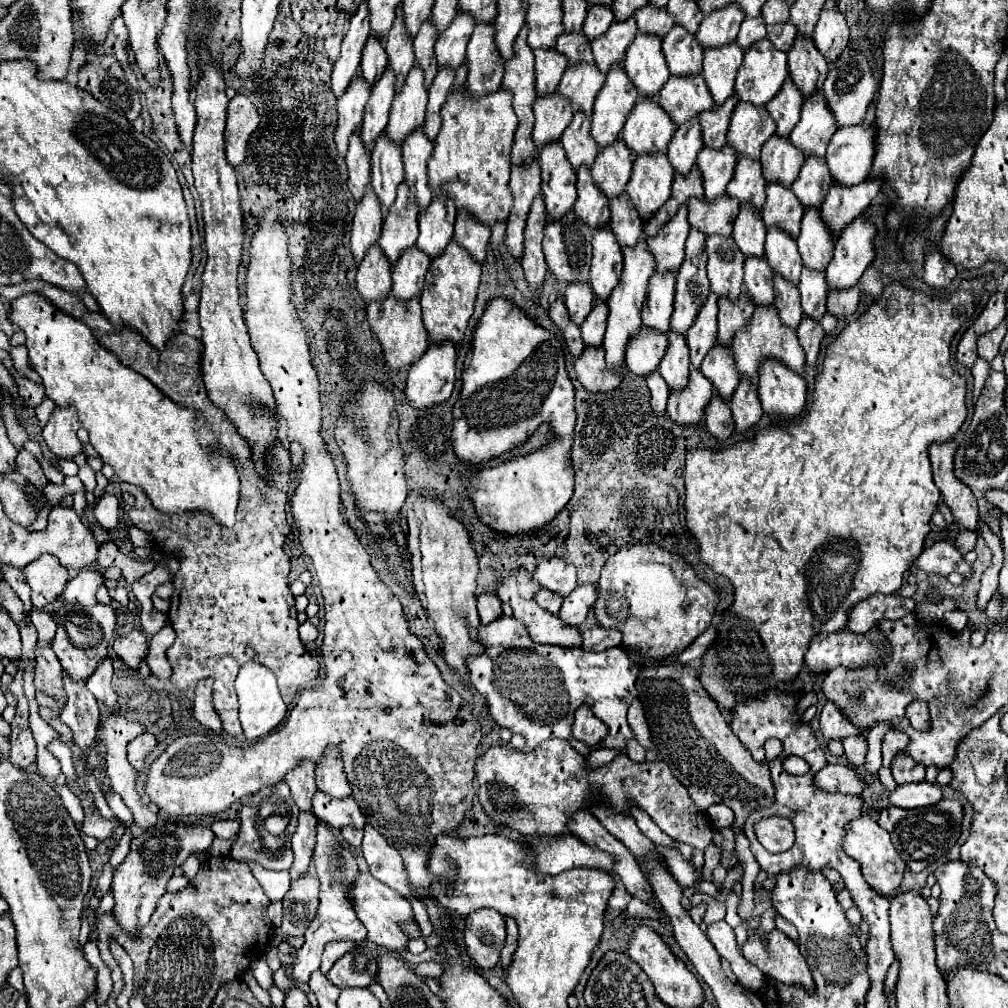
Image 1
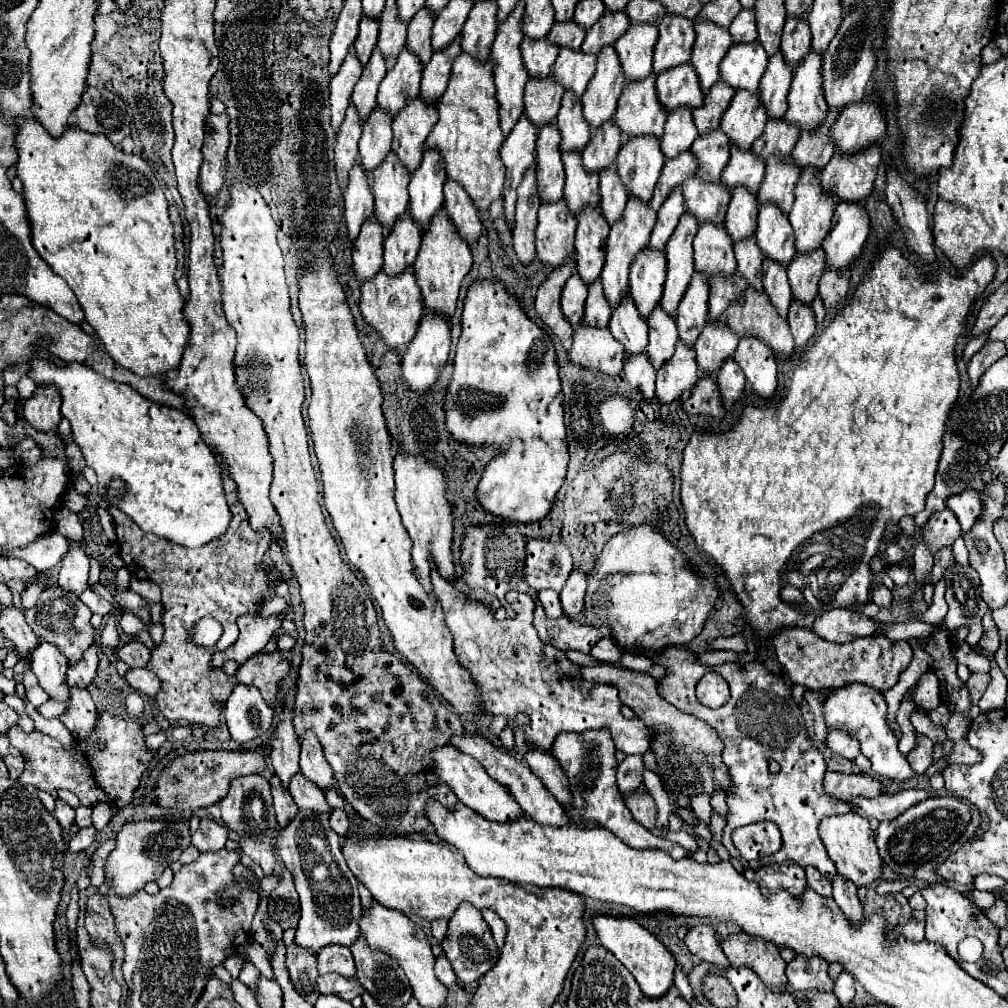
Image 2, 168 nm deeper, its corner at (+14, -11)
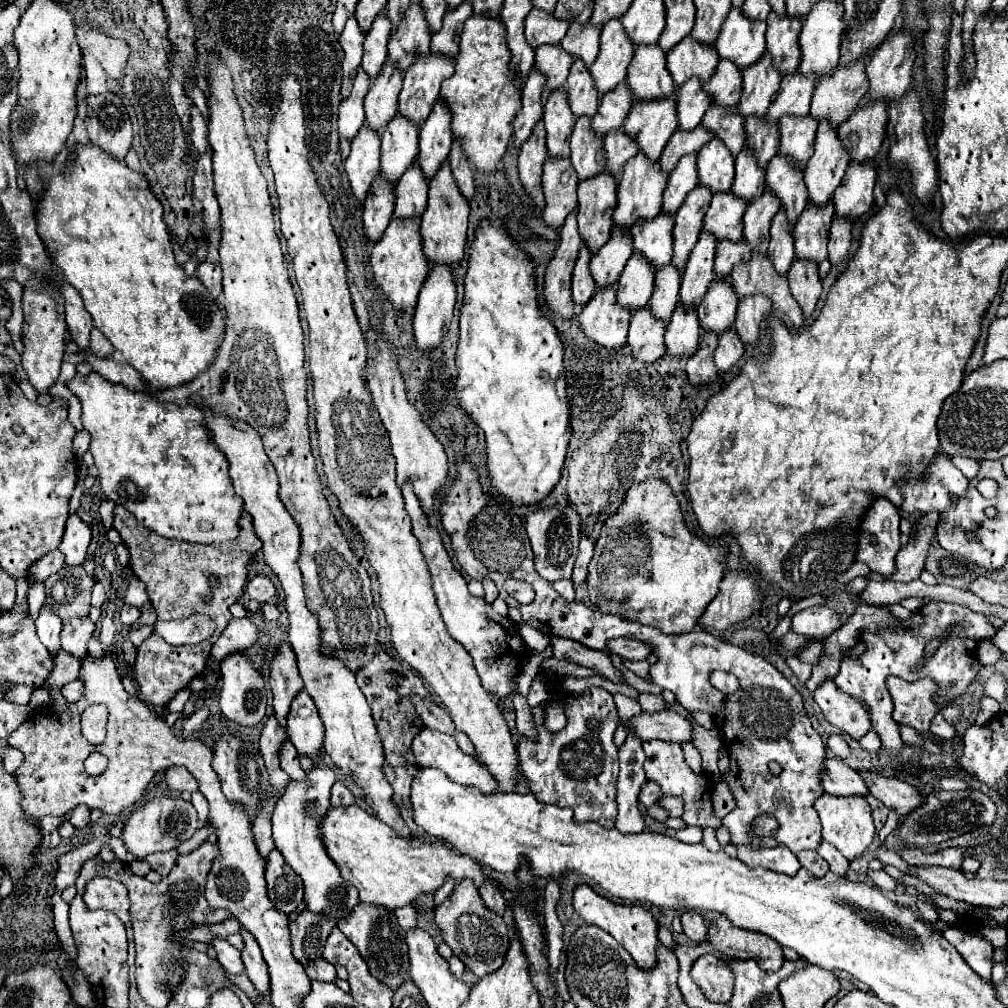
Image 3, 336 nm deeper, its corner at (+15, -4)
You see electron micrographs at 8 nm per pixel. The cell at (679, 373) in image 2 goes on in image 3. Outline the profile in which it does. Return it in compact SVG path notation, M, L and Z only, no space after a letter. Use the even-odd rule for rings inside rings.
M677 303L677 309L673 311L673 317L665 331L667 353L677 357L691 357L693 351L697 351L699 331L701 327L693 305Z

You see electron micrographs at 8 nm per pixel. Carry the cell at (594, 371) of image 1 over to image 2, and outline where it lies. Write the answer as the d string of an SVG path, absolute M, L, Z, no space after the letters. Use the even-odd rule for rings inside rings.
M578 324L570 348L570 362L578 368L614 376L624 368L622 344L610 336L608 328L582 328Z

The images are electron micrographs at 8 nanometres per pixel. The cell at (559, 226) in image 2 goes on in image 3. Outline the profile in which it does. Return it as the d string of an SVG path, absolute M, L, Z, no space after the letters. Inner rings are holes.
M547 157L543 165L545 211L543 219L549 227L561 229L569 211L577 207L577 173L569 157Z

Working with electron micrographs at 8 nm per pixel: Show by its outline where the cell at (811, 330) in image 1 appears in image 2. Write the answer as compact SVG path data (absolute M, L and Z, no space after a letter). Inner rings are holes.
M790 304L790 312L788 312L788 324L790 324L790 332L794 338L794 344L800 348L804 346L816 332L816 320L814 320L814 312L812 308L802 308L800 304Z

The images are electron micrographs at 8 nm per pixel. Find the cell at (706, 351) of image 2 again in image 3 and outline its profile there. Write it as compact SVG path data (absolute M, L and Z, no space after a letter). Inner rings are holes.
M715 279L709 285L701 305L697 307L701 327L705 331L715 331L715 333L723 333L725 329L733 327L737 315L737 303L739 299L729 279Z

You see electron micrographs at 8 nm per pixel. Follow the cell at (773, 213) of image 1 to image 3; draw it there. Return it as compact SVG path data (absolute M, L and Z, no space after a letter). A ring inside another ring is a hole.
M811 115L781 117L779 153L793 157L801 167L805 167L805 161L809 161L809 157L813 155L813 141L815 141L817 125L819 125L819 121L813 119Z

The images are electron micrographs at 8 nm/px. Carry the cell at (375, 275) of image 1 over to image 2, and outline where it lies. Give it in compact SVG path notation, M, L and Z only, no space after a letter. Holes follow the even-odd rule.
M370 218L362 230L358 240L352 248L352 260L354 260L354 276L360 284L370 280L382 270L382 228L374 224L374 218Z

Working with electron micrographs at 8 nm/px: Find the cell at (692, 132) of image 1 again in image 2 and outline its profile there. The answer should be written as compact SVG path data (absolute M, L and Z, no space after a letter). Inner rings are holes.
M678 108L678 112L668 114L664 136L660 138L660 150L666 158L676 158L678 154L690 150L690 144L698 138L698 130L692 122L692 112L688 108Z

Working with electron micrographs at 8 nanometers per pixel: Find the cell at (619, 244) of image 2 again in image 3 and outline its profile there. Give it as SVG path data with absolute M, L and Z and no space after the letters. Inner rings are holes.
M639 151L635 157L631 157L623 165L623 177L619 179L619 191L617 191L617 209L613 213L615 225L621 227L631 227L637 219L651 219L661 211L661 199L663 199L663 189L667 187L669 173L661 171L659 161L651 161L645 157L643 151Z

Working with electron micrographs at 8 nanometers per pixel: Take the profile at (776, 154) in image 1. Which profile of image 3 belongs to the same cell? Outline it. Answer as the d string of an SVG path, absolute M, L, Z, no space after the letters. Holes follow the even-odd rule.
M801 71L787 73L781 79L781 89L773 97L767 109L767 121L777 121L783 115L807 115L811 105L811 95L817 85L817 75L803 75Z

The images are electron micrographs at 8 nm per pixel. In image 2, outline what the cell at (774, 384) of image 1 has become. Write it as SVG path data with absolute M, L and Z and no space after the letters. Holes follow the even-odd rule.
M742 338L734 352L734 362L742 368L756 396L768 400L776 394L778 388L776 358L770 352L770 348L766 348L766 344L754 338Z

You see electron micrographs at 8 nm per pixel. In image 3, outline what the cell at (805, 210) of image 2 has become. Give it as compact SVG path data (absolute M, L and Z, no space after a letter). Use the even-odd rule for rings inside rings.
M819 121L815 153L805 167L805 185L809 199L815 205L825 205L833 197L833 191L841 183L849 161L849 153L839 139L837 127L833 129L829 121Z

